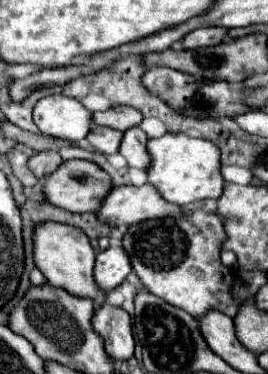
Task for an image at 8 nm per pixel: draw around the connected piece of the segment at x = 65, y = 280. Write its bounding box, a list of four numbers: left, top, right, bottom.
[33,221,105,301]

